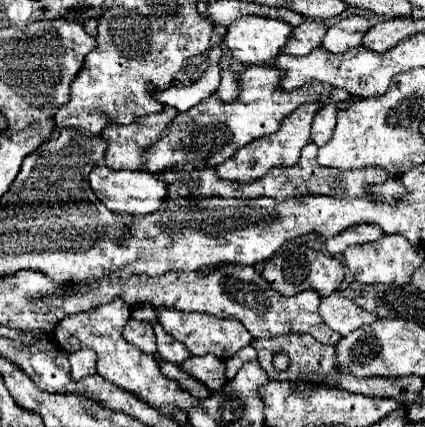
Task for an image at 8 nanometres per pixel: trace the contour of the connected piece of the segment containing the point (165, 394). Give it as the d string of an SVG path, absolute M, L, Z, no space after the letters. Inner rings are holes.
M122 298L112 300L110 304L98 306L94 310L76 314L76 316L68 316L64 318L56 330L54 336L60 344L60 348L64 348L66 352L76 352L80 348L92 348L98 354L98 374L116 384L118 388L124 388L126 392L134 394L136 398L144 400L146 404L160 408L160 406L176 406L180 410L190 410L192 406L198 404L198 400L184 388L180 388L180 384L172 382L170 378L166 378L154 356L152 354L144 354L140 352L136 346L130 346L124 338L122 338L122 328L124 324L130 320L130 306L124 304Z

